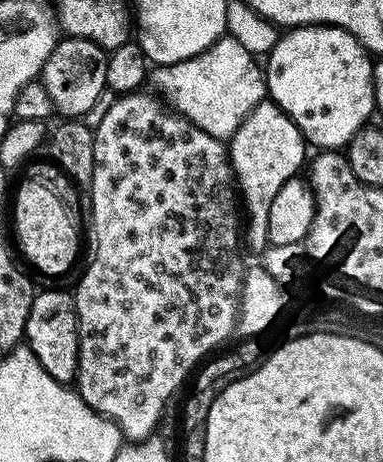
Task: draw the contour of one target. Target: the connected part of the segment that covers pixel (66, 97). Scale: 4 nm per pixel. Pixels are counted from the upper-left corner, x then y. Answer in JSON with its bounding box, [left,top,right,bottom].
[39,36,107,118]

